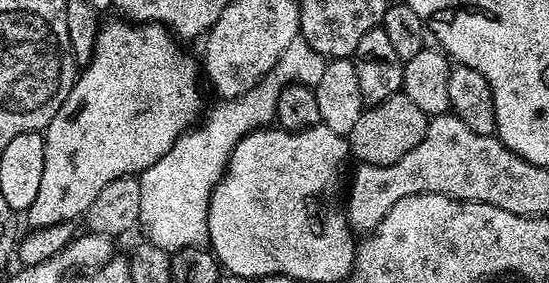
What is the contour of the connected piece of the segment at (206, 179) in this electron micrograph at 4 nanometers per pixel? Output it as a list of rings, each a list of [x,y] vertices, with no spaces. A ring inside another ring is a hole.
[[[296,39],[288,43],[288,51],[276,59],[274,66],[266,72],[262,79],[255,83],[244,95],[232,97],[221,102],[218,113],[214,113],[206,121],[203,129],[191,128],[179,137],[177,143],[162,156],[159,161],[152,163],[152,167],[142,170],[140,180],[140,229],[143,229],[145,240],[151,241],[156,247],[167,251],[179,251],[197,246],[207,240],[206,220],[208,219],[208,207],[210,196],[214,193],[214,187],[218,184],[222,174],[226,171],[226,162],[230,160],[230,152],[240,143],[242,137],[269,126],[276,118],[276,103],[280,95],[288,85],[315,86],[320,83],[324,75],[327,58],[317,53],[307,41]]]

